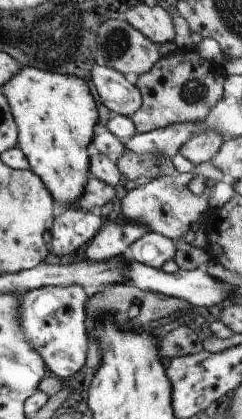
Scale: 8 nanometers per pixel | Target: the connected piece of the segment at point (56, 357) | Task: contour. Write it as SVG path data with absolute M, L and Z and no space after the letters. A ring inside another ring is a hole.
M78 284L69 286L44 286L28 290L21 300L19 322L25 338L39 351L48 373L58 377L72 377L86 365L86 352L89 350L87 333L86 305L89 296Z

